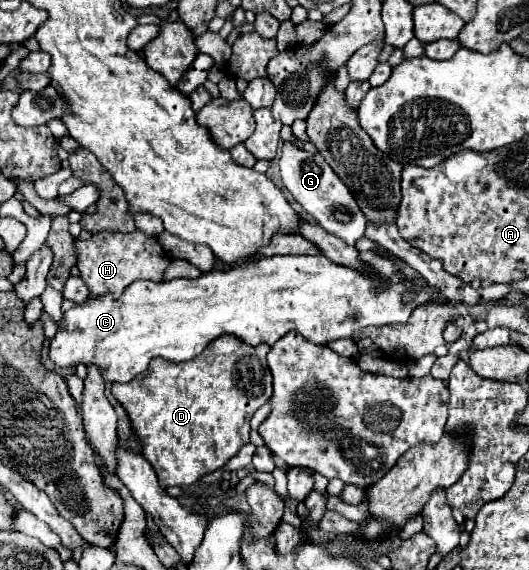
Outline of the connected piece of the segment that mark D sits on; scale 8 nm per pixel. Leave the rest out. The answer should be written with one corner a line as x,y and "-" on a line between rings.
220,336
208,344
196,360
188,360
188,364
172,364
170,360
156,358
144,376
136,376
136,380
128,384
112,384
112,396
124,406
132,432
142,446
142,456
156,470
162,488
198,482
202,476
224,468
228,460
250,442
250,418
272,396
272,374
266,364
268,350
268,344
254,348
238,338

